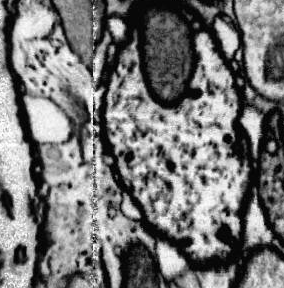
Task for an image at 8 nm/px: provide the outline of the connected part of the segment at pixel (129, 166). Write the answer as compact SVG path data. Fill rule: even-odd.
M200 29L194 35L194 51L196 65L192 77L188 81L188 99L180 99L178 103L162 103L154 97L148 87L144 69L142 69L142 53L138 33L132 31L128 41L120 45L116 63L110 69L106 81L106 103L104 103L104 137L110 153L114 155L116 171L126 187L126 191L134 197L134 201L144 211L144 221L156 229L162 237L170 237L176 245L180 245L182 253L190 257L190 261L198 265L226 261L236 245L242 241L242 209L246 201L246 189L250 187L250 151L246 133L242 133L238 125L240 91L234 81L234 73L220 53L212 33L208 29Z

